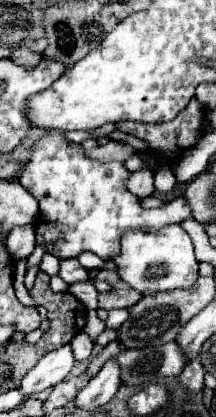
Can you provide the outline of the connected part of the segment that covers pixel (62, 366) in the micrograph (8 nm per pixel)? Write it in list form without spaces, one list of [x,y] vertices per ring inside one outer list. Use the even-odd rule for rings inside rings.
[[[61,346],[61,350],[45,354],[39,364],[25,374],[25,378],[19,384],[19,390],[25,396],[31,396],[35,392],[53,388],[61,380],[69,376],[72,367],[75,364],[75,358],[71,354],[71,346]]]

